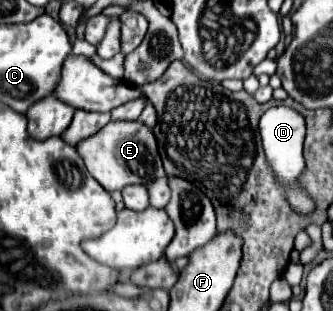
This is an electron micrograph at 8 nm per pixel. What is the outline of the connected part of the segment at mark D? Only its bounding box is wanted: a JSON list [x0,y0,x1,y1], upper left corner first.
[260,106,314,215]

